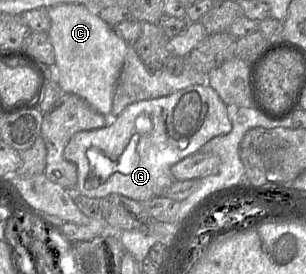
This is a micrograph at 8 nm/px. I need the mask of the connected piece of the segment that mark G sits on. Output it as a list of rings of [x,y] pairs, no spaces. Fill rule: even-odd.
[[[207,83],[169,96],[128,105],[103,128],[76,133],[63,156],[77,166],[74,194],[103,199],[118,194],[137,202],[162,196],[175,182],[171,167],[193,155],[212,138],[230,133],[228,107]]]

